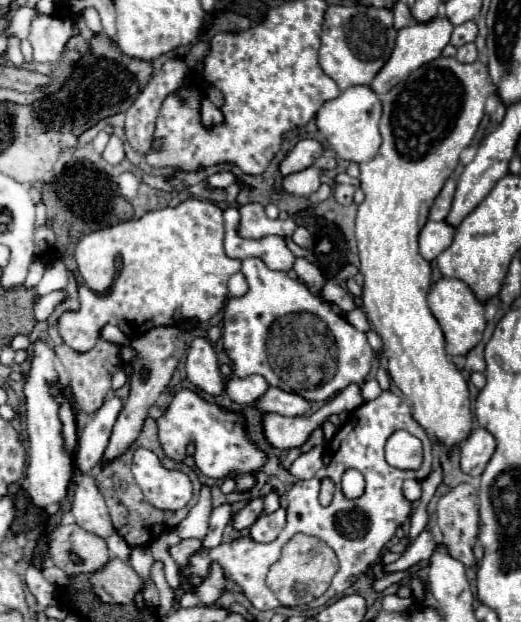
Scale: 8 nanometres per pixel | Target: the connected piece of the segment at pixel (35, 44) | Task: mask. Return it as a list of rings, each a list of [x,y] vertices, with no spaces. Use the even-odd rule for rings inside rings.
[[[40,16],[32,22],[30,42],[36,62],[52,64],[62,56],[70,38],[70,24],[72,20],[68,16]]]

